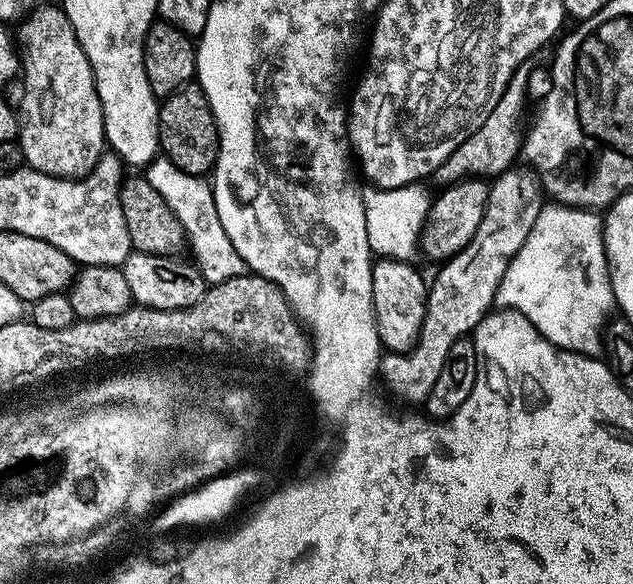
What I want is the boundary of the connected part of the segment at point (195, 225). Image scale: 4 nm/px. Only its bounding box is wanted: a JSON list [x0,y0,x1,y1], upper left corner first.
[144,156,247,285]

